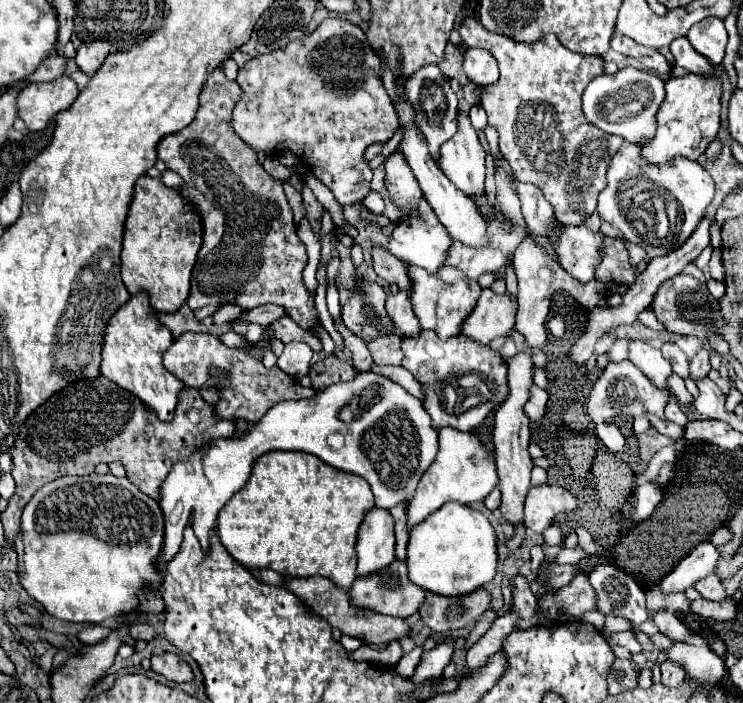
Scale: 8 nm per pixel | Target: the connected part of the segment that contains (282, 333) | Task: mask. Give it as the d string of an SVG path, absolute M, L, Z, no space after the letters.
M283 316L279 320L275 320L275 324L269 326L269 330L263 334L263 340L271 342L271 338L275 340L281 340L283 344L289 344L289 342L305 342L309 348L313 348L313 352L319 352L323 350L323 344L317 336L313 336L311 332L299 328L289 316Z

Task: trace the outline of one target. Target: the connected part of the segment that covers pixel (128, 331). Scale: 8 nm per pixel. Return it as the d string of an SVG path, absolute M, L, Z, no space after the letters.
M140 291L131 296L131 300L123 304L123 308L117 310L115 316L109 320L101 352L101 374L113 380L117 386L135 394L137 398L141 398L151 410L155 410L155 414L161 420L173 418L177 394L183 388L183 384L173 374L169 374L161 364L163 352L171 344L173 336L169 328L157 320L157 316L151 310L148 294Z

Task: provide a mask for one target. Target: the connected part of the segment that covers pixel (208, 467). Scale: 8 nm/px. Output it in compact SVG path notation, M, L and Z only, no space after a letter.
M361 372L351 382L333 384L333 386L317 392L315 398L311 398L311 400L279 402L259 420L259 424L253 424L245 434L233 436L227 440L211 440L211 444L205 444L203 448L199 448L199 452L195 452L195 456L191 456L191 460L183 460L171 468L171 472L163 480L161 492L159 492L161 494L159 506L165 516L163 548L159 552L159 558L155 560L155 564L159 568L165 566L167 562L171 562L173 556L179 552L181 542L183 542L183 530L187 526L191 526L195 530L195 536L199 538L205 552L211 550L209 534L211 534L211 530L215 530L219 510L225 506L225 502L233 494L237 494L245 486L245 480L251 474L253 462L271 450L309 452L337 470L365 478L373 490L375 506L389 510L403 500L411 500L411 496L415 494L415 488L417 488L423 472L433 464L433 460L437 456L437 432L433 430L431 418L425 412L421 400L415 400L415 396L411 396L405 388L399 388L399 384L391 382L389 378L377 376L373 372Z

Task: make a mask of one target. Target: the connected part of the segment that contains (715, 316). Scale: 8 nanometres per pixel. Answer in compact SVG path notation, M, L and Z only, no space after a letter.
M679 274L671 280L665 280L659 286L651 308L657 316L657 320L667 328L667 332L697 336L705 344L707 344L707 334L711 334L711 332L715 332L717 328L723 326L719 302L711 298L705 284L701 284L697 278L687 276L687 274Z

